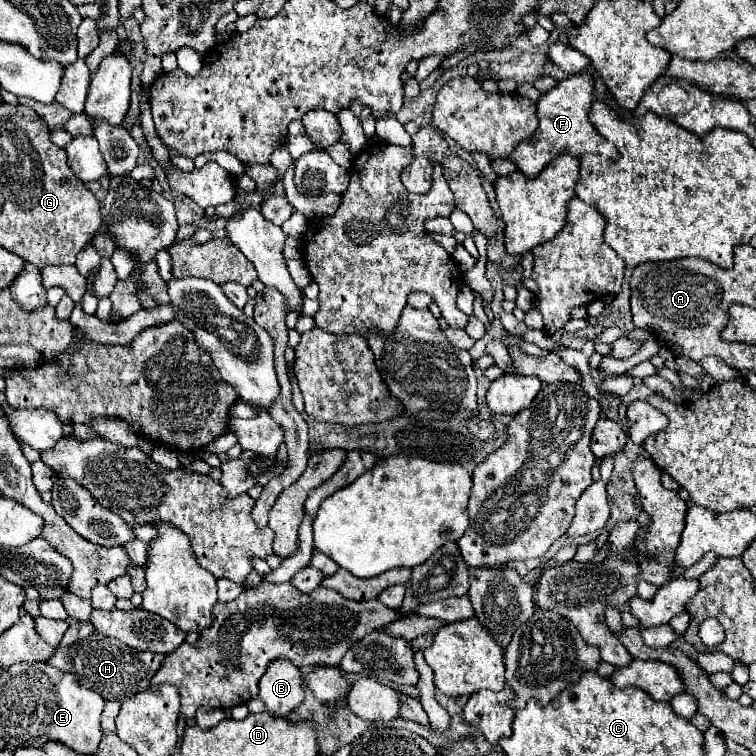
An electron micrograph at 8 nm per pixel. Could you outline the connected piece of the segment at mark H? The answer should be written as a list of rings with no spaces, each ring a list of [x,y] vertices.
[[[92,632],[88,638],[68,648],[58,646],[54,656],[48,660],[48,664],[54,668],[60,668],[62,672],[78,674],[78,680],[82,682],[82,686],[96,690],[104,700],[122,702],[124,698],[130,698],[132,694],[138,694],[150,686],[150,680],[160,668],[160,664],[164,662],[164,658],[166,658],[164,654],[138,652],[134,648],[128,648],[120,640]]]

